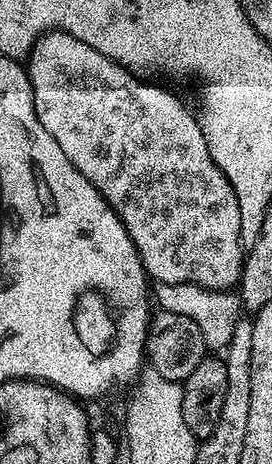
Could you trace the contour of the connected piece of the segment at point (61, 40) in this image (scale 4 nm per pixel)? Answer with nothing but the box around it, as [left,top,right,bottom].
[28,30,244,290]

